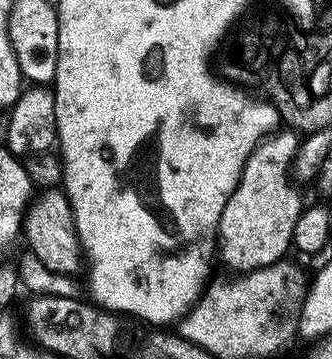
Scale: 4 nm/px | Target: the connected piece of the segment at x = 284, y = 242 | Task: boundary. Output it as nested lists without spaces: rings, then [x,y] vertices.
[[[276,131],[260,140],[253,154],[249,154],[241,178],[233,194],[229,194],[229,202],[225,202],[219,219],[221,260],[223,256],[224,262],[236,268],[234,271],[239,274],[276,264],[293,248],[293,225],[305,207],[305,201],[291,185],[293,178],[290,174],[291,163],[301,140],[294,131],[283,131]]]

